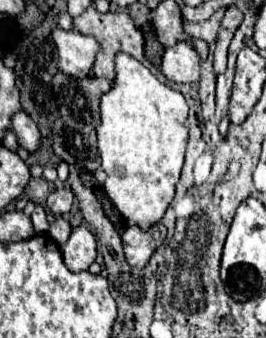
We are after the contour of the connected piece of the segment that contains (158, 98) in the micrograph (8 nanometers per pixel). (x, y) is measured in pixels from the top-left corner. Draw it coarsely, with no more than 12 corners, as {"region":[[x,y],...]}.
{"region":[[119,53],[101,97],[105,191],[149,229],[187,147],[185,97]]}

